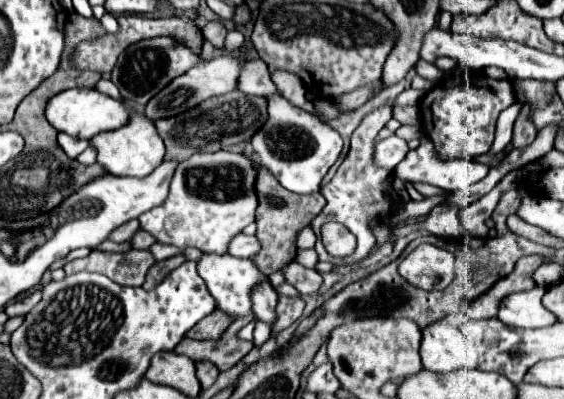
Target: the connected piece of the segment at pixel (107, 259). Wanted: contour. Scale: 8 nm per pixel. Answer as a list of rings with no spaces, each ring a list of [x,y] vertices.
[[[91,250],[89,256],[71,260],[65,264],[65,274],[75,274],[81,270],[99,272],[117,282],[119,286],[143,286],[147,270],[155,264],[155,258],[149,250],[129,250],[123,254]]]

